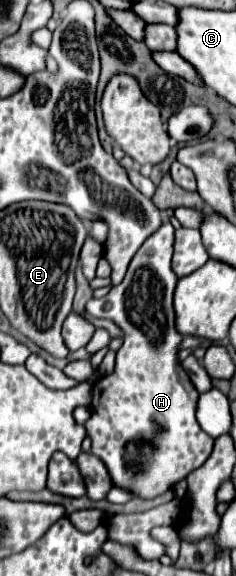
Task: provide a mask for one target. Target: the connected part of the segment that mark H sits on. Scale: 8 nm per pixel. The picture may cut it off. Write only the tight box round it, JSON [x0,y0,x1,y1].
[84,220,214,500]

